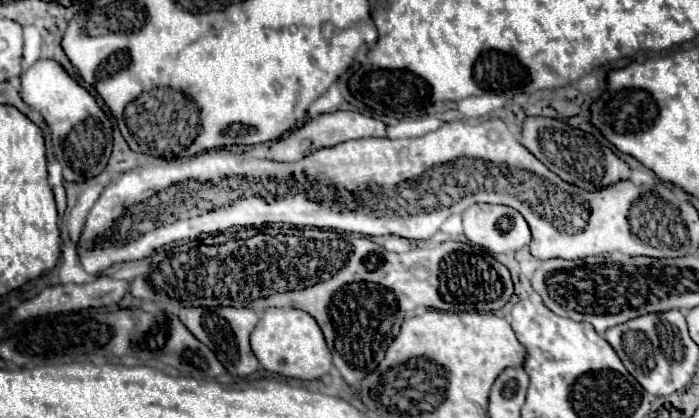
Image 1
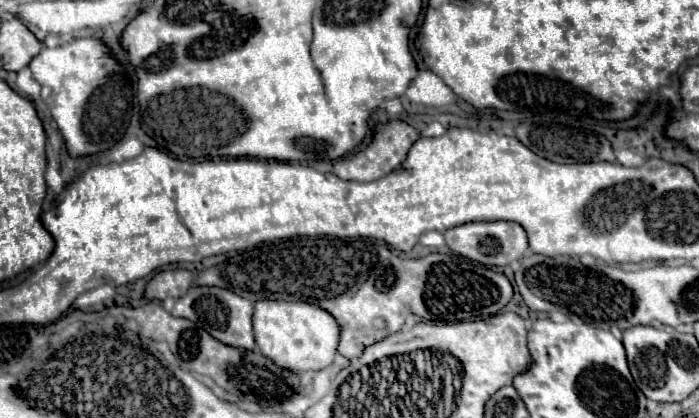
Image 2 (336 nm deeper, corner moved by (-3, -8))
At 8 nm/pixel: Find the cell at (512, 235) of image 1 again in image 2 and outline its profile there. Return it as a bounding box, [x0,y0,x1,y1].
[444,220,528,266]

